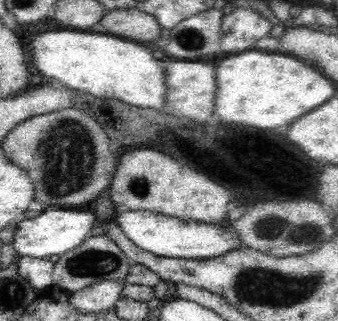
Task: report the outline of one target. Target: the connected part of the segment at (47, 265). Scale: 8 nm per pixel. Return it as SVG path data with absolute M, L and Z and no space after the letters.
M21 257L17 261L17 273L21 279L28 281L37 292L55 286L54 264L47 258Z

